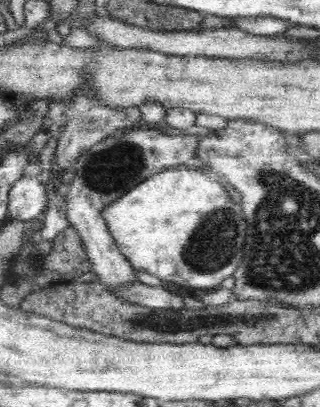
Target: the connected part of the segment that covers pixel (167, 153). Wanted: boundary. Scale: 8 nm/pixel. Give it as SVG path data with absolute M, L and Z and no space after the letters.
M139 125L133 129L113 133L103 141L95 143L93 147L81 152L77 161L71 165L75 176L67 185L68 191L64 197L66 215L85 246L86 255L91 263L90 269L97 274L98 282L105 284L105 287L119 288L122 284L137 281L134 267L121 254L107 228L103 218L105 207L130 188L149 179L149 176L168 168L182 167L193 157L198 142L200 139L197 139L197 135L169 135L161 129L148 129Z

